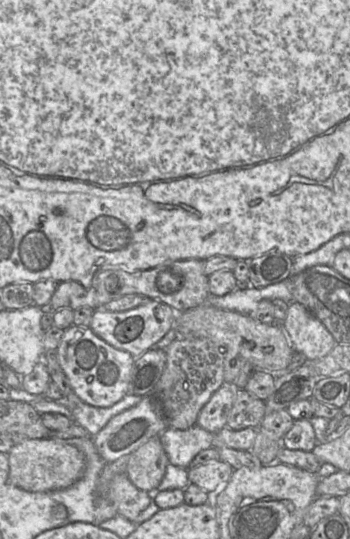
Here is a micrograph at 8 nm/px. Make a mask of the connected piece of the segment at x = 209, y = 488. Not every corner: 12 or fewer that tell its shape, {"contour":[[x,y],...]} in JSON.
{"contour":[[219,459],[188,468],[190,483],[213,496],[233,471]]}

